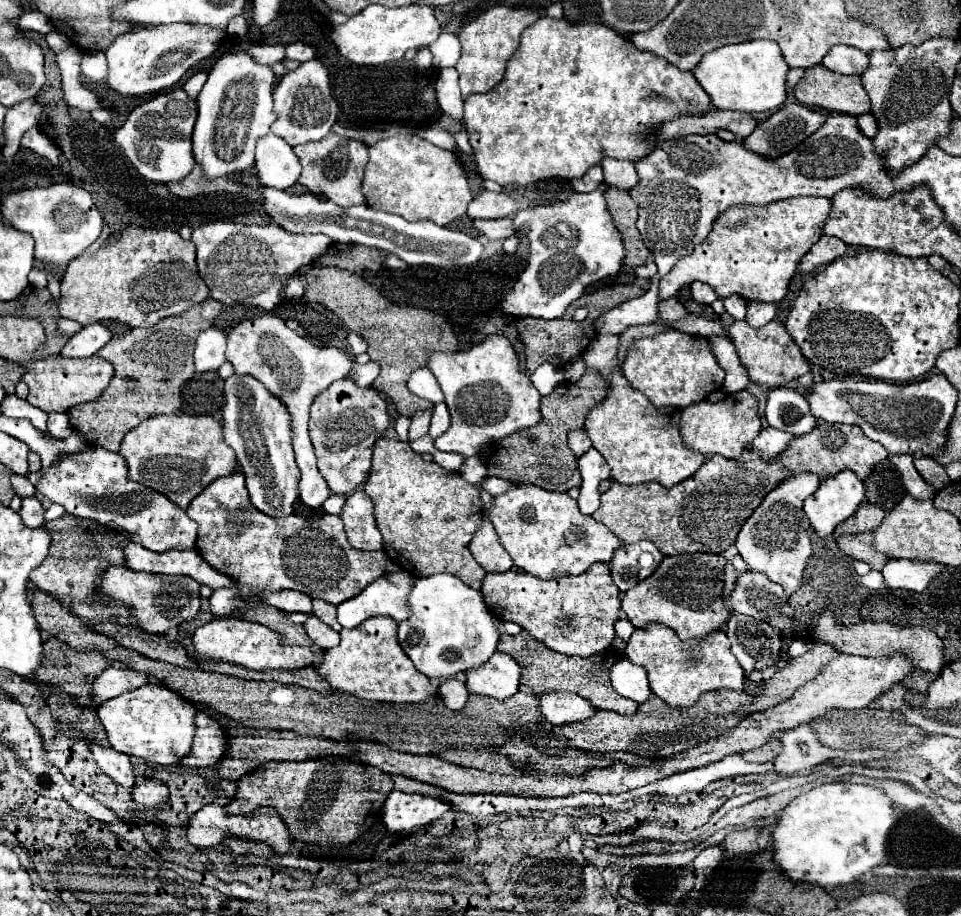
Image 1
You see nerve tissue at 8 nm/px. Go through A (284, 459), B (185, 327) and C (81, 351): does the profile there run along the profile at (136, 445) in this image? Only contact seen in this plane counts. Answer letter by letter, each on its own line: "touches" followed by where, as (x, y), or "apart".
A: touches (228, 444)
B: touches (142, 421)
C: apart

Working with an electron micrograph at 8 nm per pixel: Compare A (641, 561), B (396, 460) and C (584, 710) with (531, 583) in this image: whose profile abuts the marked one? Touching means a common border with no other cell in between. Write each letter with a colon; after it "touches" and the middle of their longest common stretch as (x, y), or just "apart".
A: touches (612, 578)
B: touches (482, 581)
C: apart

